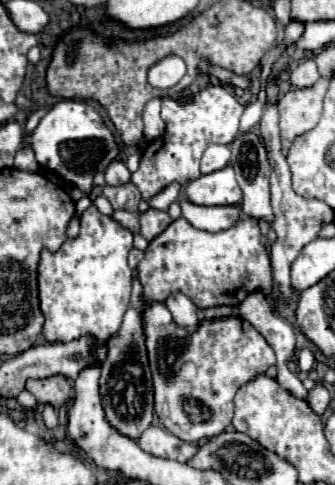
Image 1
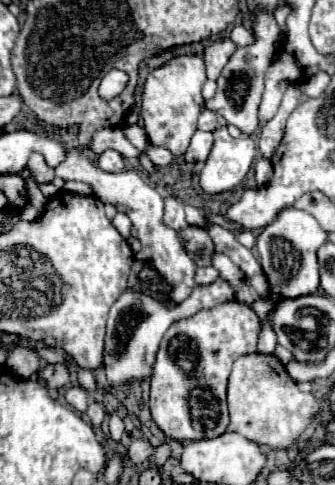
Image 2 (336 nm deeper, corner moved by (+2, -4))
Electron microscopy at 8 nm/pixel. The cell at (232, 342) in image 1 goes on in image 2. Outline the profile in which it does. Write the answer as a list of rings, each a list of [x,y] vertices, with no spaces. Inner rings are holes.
[[[226,301],[212,309],[202,309],[190,319],[176,321],[168,333],[164,333],[150,383],[150,413],[152,421],[164,431],[166,437],[176,441],[198,441],[214,439],[226,431],[226,381],[234,361],[240,355],[256,353],[258,333],[258,315],[240,301]],[[194,389],[204,389],[210,393],[208,413],[196,413],[196,429],[190,415],[190,397]]]

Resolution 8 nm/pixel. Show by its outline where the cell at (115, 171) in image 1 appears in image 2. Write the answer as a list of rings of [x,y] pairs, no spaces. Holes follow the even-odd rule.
[[[104,151],[98,157],[98,167],[106,173],[122,173],[124,171],[124,159],[116,151]]]

